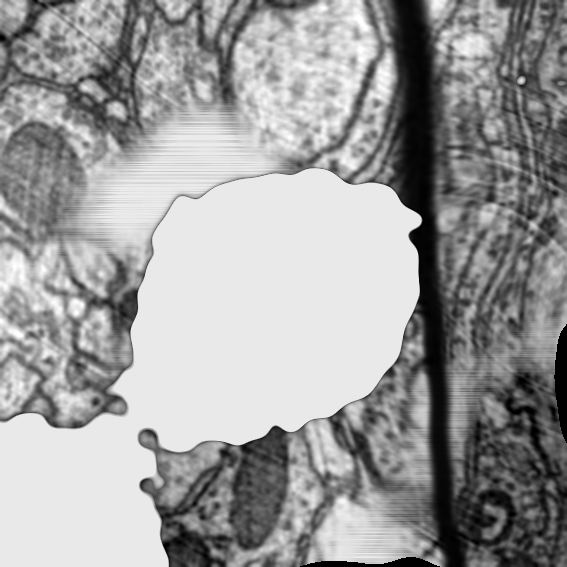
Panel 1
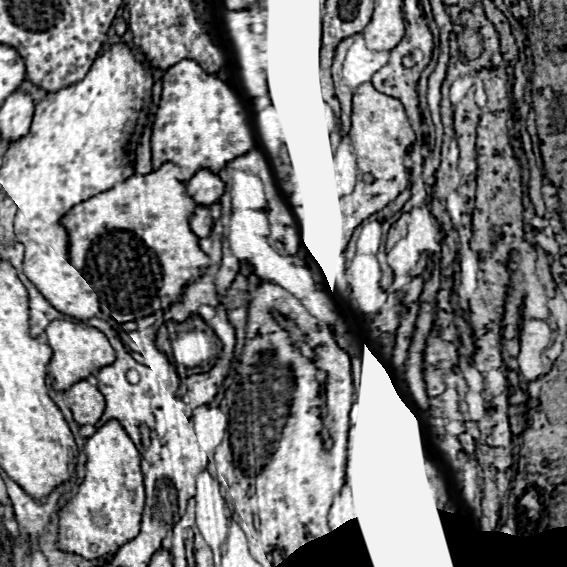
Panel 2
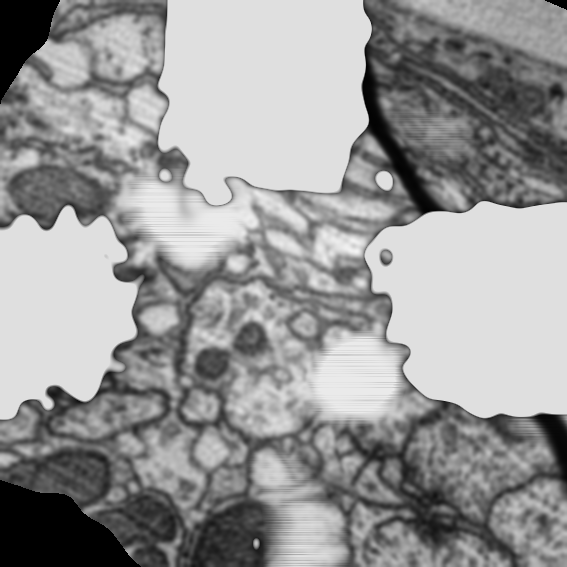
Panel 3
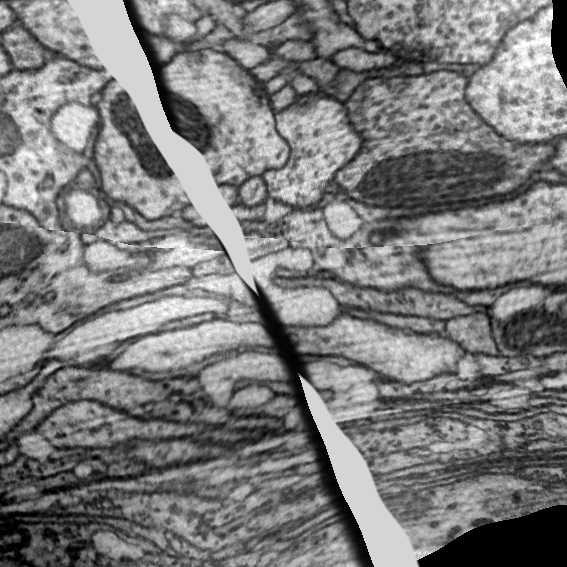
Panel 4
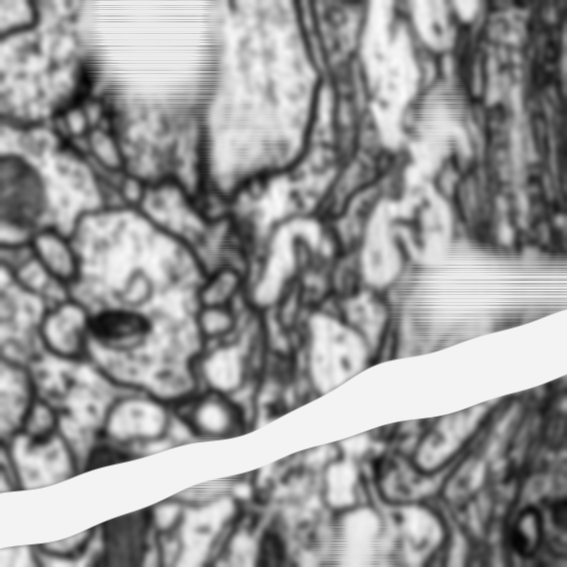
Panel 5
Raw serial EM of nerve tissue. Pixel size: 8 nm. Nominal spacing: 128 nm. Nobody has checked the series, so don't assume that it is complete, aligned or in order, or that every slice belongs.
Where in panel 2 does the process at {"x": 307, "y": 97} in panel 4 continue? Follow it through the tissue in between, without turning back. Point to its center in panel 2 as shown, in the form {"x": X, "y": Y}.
{"x": 201, "y": 124}

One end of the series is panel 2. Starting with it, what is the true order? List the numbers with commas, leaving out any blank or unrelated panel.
2, 4, 3, 5, 1

